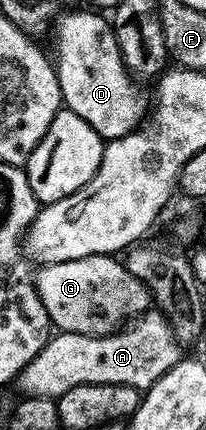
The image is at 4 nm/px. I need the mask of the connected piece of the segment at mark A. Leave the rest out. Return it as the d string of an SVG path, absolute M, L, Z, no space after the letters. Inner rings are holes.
M152 307L145 313L127 322L122 329L104 336L81 335L77 332L58 332L47 341L45 347L24 367L17 378L17 386L24 396L43 397L56 400L73 387L81 385L124 385L140 391L146 391L150 385L157 383L165 371L169 371L181 359L181 346L171 335L171 324L167 316Z

